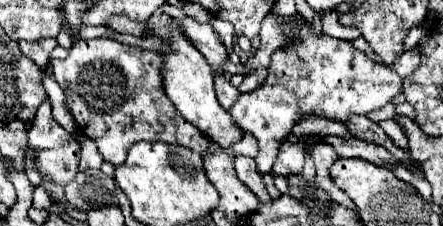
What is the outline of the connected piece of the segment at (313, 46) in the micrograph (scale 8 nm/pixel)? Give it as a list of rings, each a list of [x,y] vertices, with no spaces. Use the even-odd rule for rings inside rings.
[[[300,16],[288,18],[290,22],[280,24],[286,44],[272,54],[266,82],[252,92],[240,94],[230,108],[234,120],[260,144],[260,152],[256,156],[260,174],[268,174],[272,170],[278,148],[288,140],[292,128],[302,118],[320,116],[346,124],[350,116],[368,116],[404,92],[402,78],[394,70],[356,50],[350,40],[330,38],[324,32],[316,34],[314,26]]]

